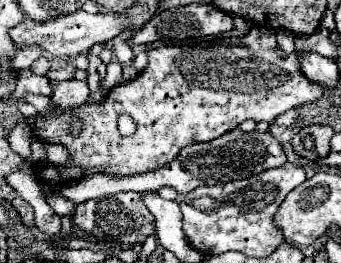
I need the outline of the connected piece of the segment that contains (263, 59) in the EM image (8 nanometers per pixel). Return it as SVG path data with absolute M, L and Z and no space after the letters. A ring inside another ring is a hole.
M253 28L247 36L237 40L217 40L217 42L199 42L195 46L159 46L151 48L147 52L149 64L147 68L133 80L123 82L111 88L109 96L105 98L105 104L83 104L78 108L47 108L37 114L33 132L39 140L47 144L63 144L69 150L71 162L65 166L57 166L51 162L37 162L33 164L33 174L39 182L45 182L49 186L59 186L67 182L79 182L93 174L107 174L107 176L135 176L143 172L157 170L165 164L169 164L185 146L197 144L197 142L209 142L225 132L237 128L243 120L269 120L273 122L283 112L315 102L323 88L319 84L311 84L303 72L299 72L299 60L295 54L287 56L283 50L279 50L275 32L263 32L263 28ZM115 102L123 106L123 112L129 114L135 122L135 132L131 136L121 136L117 122L119 112L115 110ZM83 120L85 128L79 138L69 136L69 122Z

